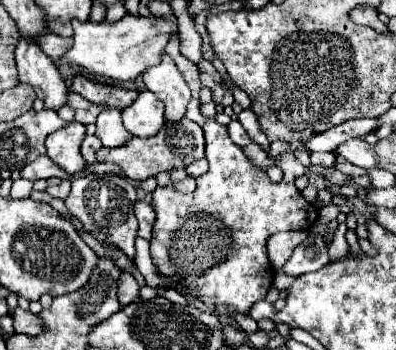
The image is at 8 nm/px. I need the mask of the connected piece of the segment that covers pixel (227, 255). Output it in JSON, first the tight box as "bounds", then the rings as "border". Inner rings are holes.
{"bounds":[150,97,318,315],"border":[[[192,97],[188,103],[186,117],[198,123],[206,135],[206,157],[210,169],[198,177],[198,187],[194,193],[178,193],[172,185],[156,187],[152,193],[152,207],[156,211],[154,235],[150,241],[152,261],[158,271],[174,281],[180,281],[196,289],[202,303],[214,307],[218,315],[228,315],[228,305],[236,307],[240,313],[248,315],[250,307],[264,299],[274,281],[274,267],[268,261],[266,241],[278,231],[292,229],[310,229],[318,221],[318,209],[308,203],[294,183],[270,183],[264,171],[260,171],[242,149],[228,137],[226,125],[220,125],[216,119],[208,119],[198,109],[200,99]]]}

